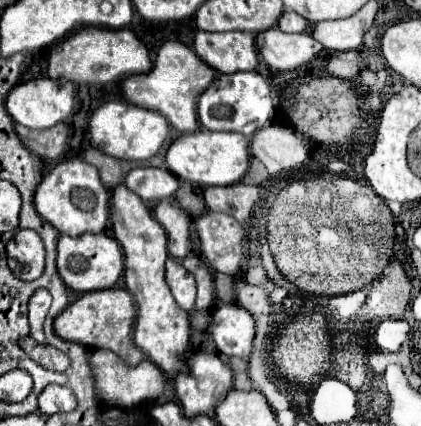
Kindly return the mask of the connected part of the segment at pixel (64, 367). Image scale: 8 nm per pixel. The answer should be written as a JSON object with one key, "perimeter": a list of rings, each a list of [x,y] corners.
{"perimeter":[[[26,336],[26,338],[20,340],[20,348],[36,364],[40,364],[40,366],[44,366],[44,368],[48,368],[52,372],[68,372],[70,370],[70,358],[64,352],[60,352],[60,350],[48,346],[48,344],[46,346],[38,346],[32,338]]]}

